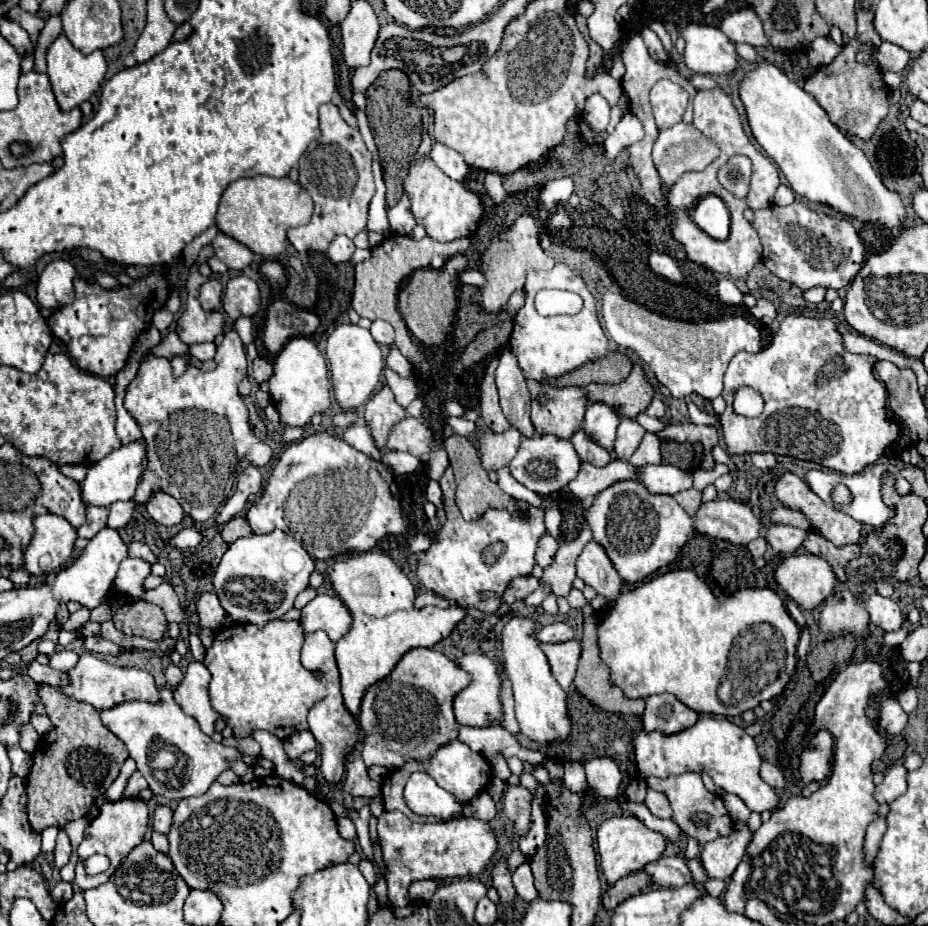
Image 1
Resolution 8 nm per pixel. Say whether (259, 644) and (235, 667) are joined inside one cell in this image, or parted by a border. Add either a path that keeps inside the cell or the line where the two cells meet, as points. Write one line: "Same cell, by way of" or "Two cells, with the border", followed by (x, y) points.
Same cell, by way of (242, 650)

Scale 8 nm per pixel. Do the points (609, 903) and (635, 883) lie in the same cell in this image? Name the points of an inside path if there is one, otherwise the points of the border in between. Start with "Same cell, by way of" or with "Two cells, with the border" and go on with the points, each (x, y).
Same cell, by way of (621, 895)

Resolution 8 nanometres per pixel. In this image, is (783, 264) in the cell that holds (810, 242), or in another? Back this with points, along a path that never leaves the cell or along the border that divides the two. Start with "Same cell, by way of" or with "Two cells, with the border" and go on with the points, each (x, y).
Same cell, by way of (800, 255)

